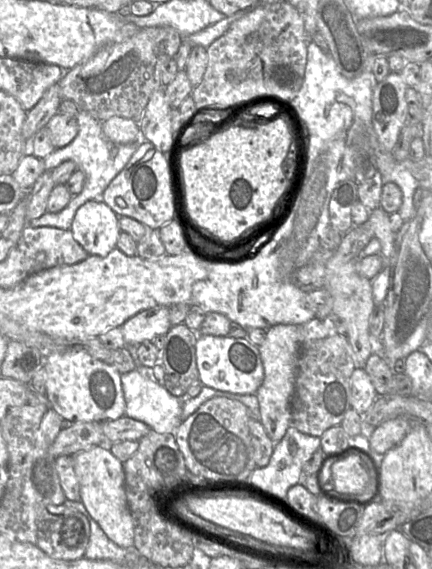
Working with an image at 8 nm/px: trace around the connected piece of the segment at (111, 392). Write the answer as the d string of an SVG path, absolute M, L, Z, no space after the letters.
M86 351L53 354L45 359L46 396L66 423L104 422L126 415L121 373Z

